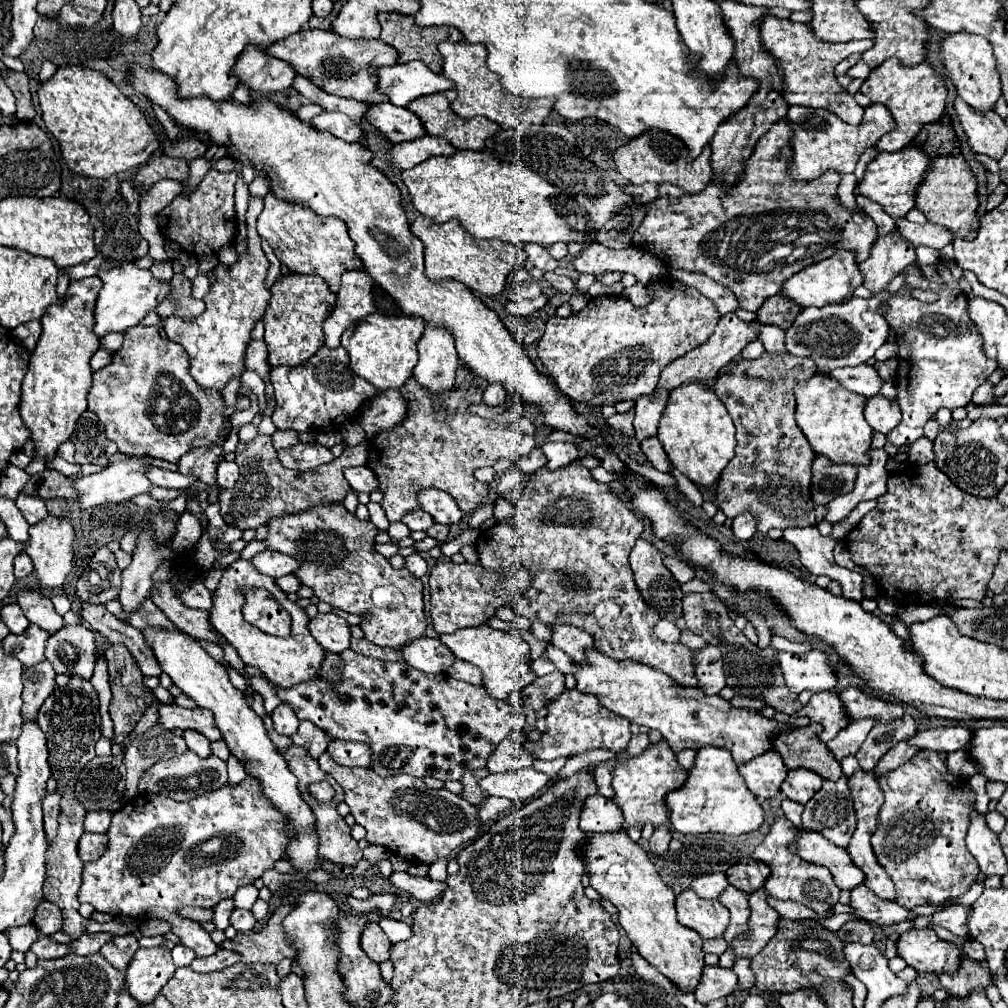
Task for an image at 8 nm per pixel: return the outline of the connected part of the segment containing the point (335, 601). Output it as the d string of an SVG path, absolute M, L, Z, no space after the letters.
M317 506L311 508L309 512L301 514L291 514L291 516L281 516L269 522L269 534L265 538L267 546L271 550L289 554L299 560L299 570L295 576L301 580L301 584L313 588L315 596L319 596L321 602L327 602L339 610L359 614L363 618L361 628L365 632L365 638L377 646L387 646L387 648L403 648L407 642L423 638L427 620L423 614L423 584L415 576L411 576L405 568L395 570L391 568L389 560L383 558L381 554L375 554L375 536L377 528L373 522L361 522L357 516L349 514L345 506Z

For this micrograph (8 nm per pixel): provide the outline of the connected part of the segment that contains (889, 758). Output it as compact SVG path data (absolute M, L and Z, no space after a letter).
M907 742L897 744L895 748L891 748L891 752L887 752L887 754L881 758L881 762L877 764L877 768L873 770L875 776L879 778L881 774L885 774L885 772L889 772L889 770L895 770L895 768L903 766L903 764L905 764L907 760L911 760L917 752L919 752L917 746L911 746L911 744L907 744Z

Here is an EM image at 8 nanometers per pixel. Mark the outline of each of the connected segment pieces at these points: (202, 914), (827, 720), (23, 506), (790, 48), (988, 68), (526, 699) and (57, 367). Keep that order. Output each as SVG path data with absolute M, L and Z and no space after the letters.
M177 908L177 914L185 916L189 920L199 920L201 924L209 922L213 918L213 910L209 910L209 908Z
M837 692L813 694L809 704L803 706L795 716L807 716L813 722L821 724L823 742L833 740L833 736L837 736L837 732L849 724L849 716L845 716L845 708L841 708L841 698Z
M19 492L17 496L17 508L23 512L25 520L29 524L37 524L39 520L43 520L47 516L47 508L45 508L45 500L35 498L35 496L25 496L23 492Z
M767 16L761 24L761 40L763 46L785 70L783 82L783 98L789 106L813 106L825 108L837 114L843 122L859 126L863 120L863 106L855 102L853 96L837 82L835 66L845 60L847 56L859 52L867 52L873 46L873 40L853 40L845 44L831 44L825 40L817 40L813 28L809 24L799 24L791 20L781 20L777 16Z
M951 34L941 46L941 58L945 68L951 74L951 82L955 84L959 96L979 112L993 110L995 102L1001 98L1003 88L1001 88L1001 76L997 72L997 60L993 56L991 44L983 40L981 36L973 34Z
M555 670L555 672L547 674L547 676L537 678L533 684L521 688L521 692L511 694L507 702L513 708L529 706L533 710L541 710L549 702L557 700L557 696L561 696L561 692L565 692L565 676L563 676L563 672Z
M97 276L69 284L63 302L49 306L39 320L43 332L37 348L31 352L19 404L21 418L31 430L37 458L53 460L57 446L69 440L77 418L87 410L87 392L93 376L89 358L101 348L101 338L93 336L93 308L101 286L103 282Z

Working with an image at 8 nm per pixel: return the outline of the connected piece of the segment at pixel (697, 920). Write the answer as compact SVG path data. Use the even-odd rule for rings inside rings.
M685 890L677 896L677 918L707 940L723 936L729 924L729 910L719 900L703 900L693 890Z

